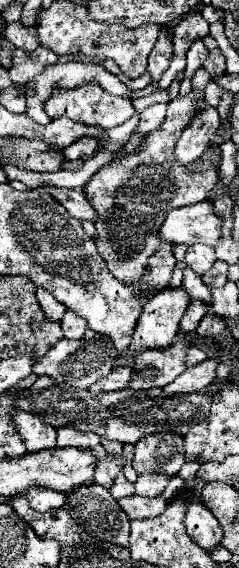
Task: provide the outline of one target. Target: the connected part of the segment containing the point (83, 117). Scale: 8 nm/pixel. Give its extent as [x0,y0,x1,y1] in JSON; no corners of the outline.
[45,81,135,129]

